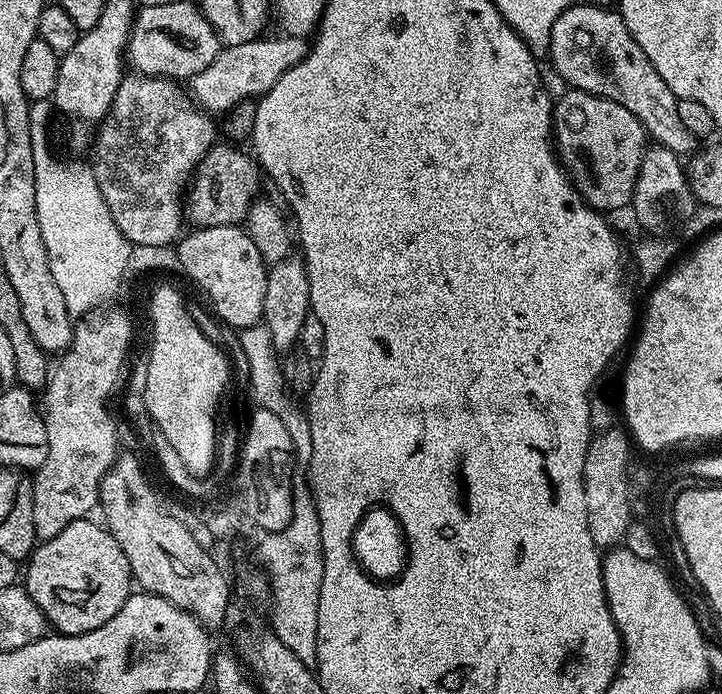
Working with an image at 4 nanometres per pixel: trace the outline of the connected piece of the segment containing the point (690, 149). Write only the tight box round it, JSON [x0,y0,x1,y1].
[546,3,698,158]

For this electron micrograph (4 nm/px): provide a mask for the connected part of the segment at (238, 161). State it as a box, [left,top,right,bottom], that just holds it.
[183,142,262,229]

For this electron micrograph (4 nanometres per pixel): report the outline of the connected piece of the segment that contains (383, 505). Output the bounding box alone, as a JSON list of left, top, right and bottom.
[348,500,412,588]

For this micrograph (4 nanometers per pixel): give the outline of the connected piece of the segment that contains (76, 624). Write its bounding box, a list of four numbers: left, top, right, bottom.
[22,518,134,636]

